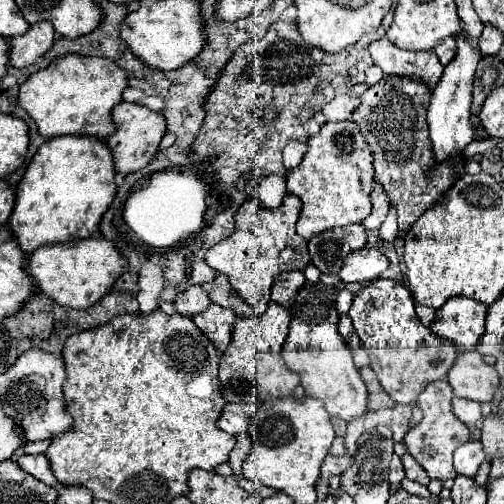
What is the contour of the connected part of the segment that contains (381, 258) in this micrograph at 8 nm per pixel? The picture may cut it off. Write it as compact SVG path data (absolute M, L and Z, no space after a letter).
M365 248L351 252L339 272L343 282L371 282L381 276L389 266L389 258L379 248Z

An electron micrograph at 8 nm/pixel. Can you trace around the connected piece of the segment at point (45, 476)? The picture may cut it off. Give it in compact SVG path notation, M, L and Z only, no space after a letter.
M23 454L17 462L25 472L35 476L37 480L41 480L41 482L45 482L49 486L57 486L57 478L53 476L49 460L47 460L45 454Z

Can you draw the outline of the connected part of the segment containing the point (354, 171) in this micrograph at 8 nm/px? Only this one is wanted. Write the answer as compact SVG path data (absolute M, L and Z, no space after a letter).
M351 120L327 122L319 134L309 138L307 146L303 162L287 174L287 192L303 202L297 234L309 240L325 230L363 222L373 208L373 156L359 126Z

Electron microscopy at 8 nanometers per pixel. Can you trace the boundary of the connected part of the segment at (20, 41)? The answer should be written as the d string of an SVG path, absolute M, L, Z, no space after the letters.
M49 22L31 24L29 30L17 38L11 38L11 66L25 68L43 56L55 40L55 30Z

